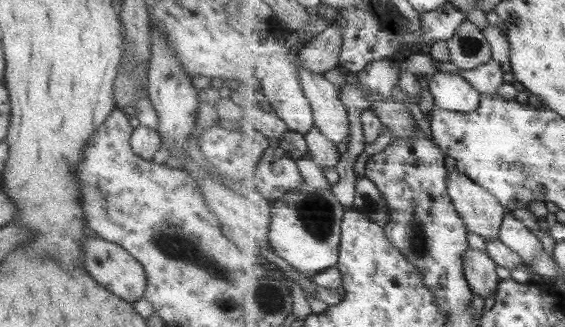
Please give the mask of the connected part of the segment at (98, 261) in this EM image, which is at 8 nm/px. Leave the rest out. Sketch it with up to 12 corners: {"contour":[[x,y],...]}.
{"contour":[[83,241],[83,265],[121,300],[144,295],[143,267],[121,246]]}

